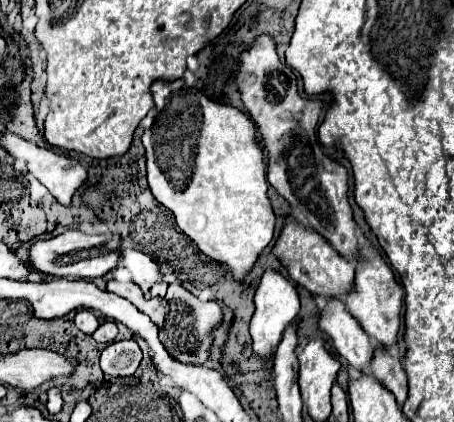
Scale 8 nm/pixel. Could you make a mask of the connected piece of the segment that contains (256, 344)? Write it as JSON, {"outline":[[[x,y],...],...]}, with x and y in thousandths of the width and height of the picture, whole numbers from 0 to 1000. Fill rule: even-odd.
{"outline":[[[588,637],[570,666],[570,680],[562,690],[562,742],[548,770],[553,784],[553,803],[557,803],[557,832],[570,851],[588,851],[601,841],[610,813],[619,808],[619,794],[628,784],[628,775],[654,751],[659,742],[659,699],[654,685],[641,675],[641,666],[632,656],[623,656],[619,647]]]}

